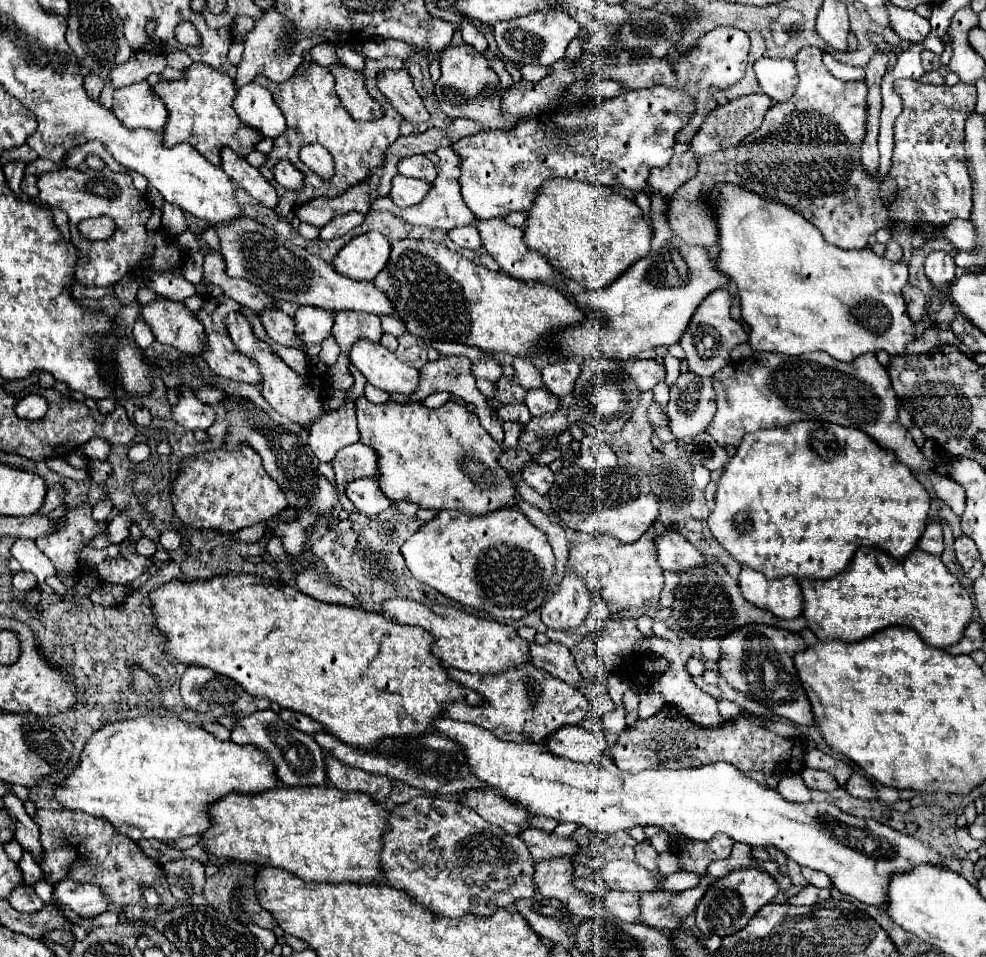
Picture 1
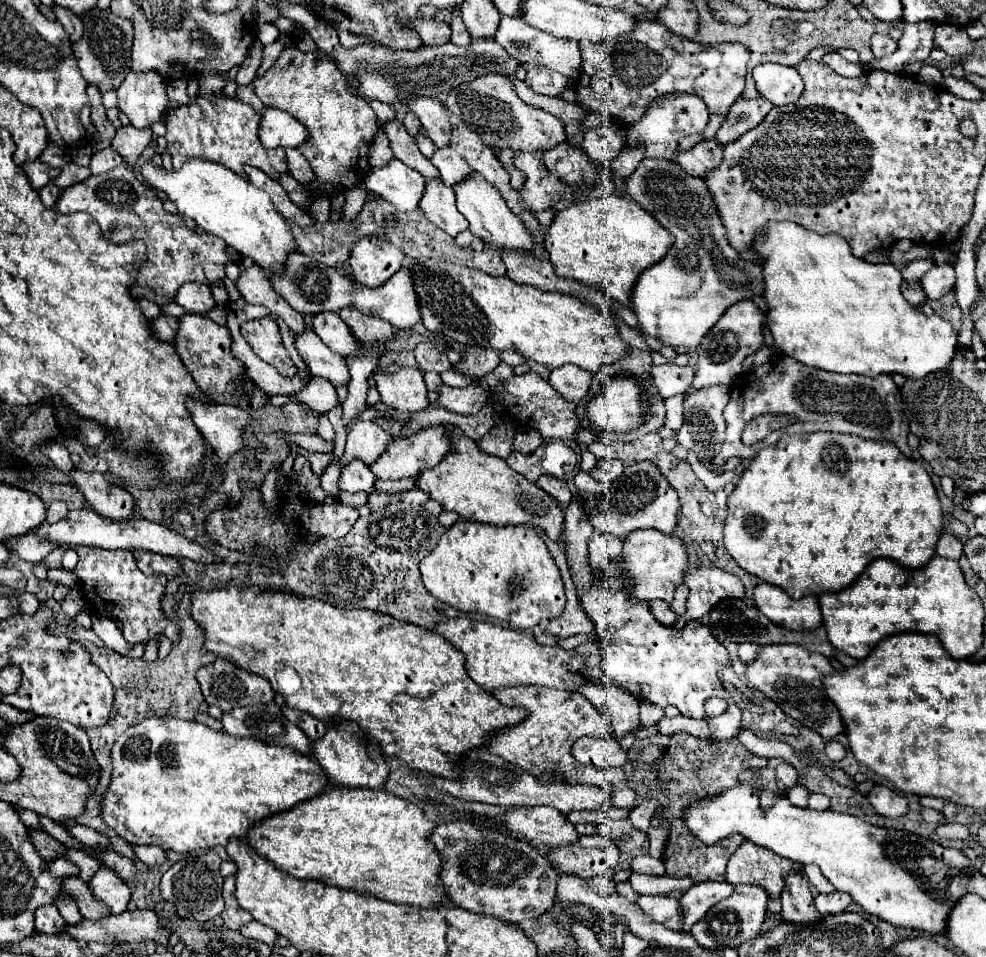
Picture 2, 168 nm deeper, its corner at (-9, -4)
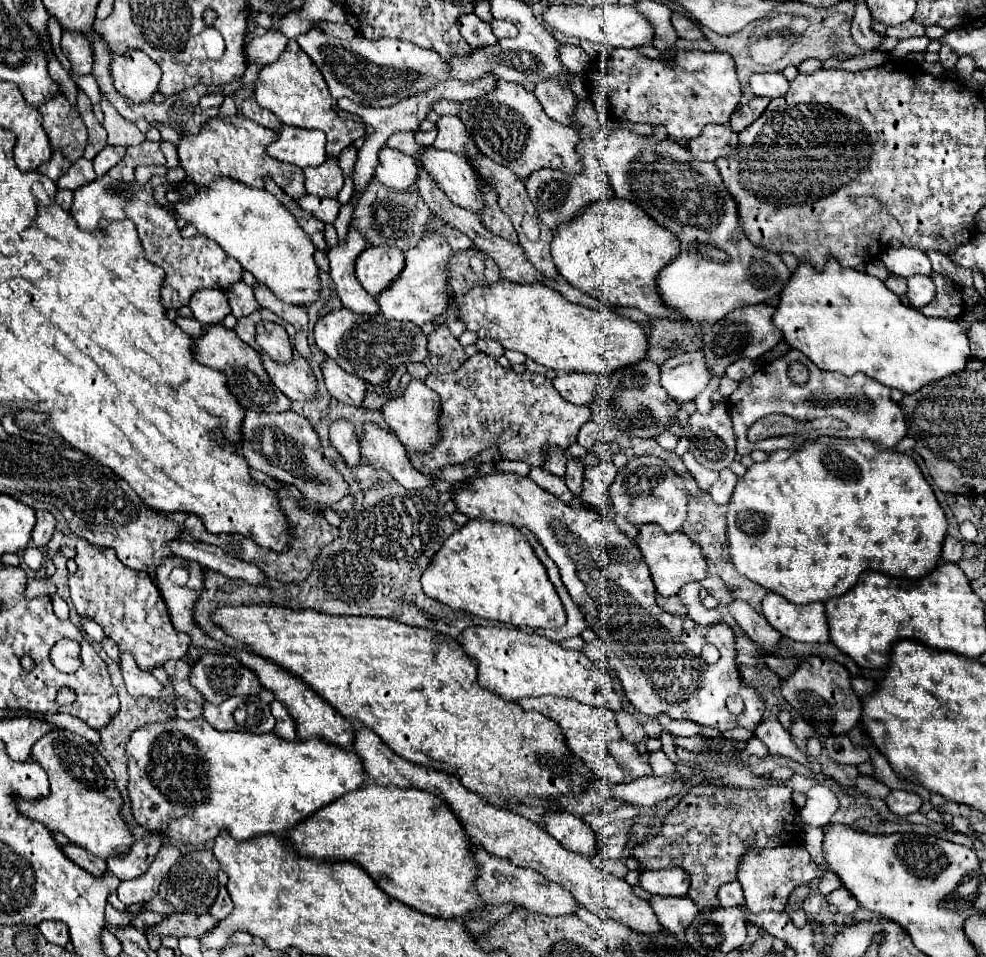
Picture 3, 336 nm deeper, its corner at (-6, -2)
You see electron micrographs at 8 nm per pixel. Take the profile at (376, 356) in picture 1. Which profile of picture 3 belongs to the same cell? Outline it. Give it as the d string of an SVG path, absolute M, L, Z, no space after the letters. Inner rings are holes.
M411 380L403 396L393 398L383 406L383 418L389 424L389 428L397 434L397 438L405 446L407 454L425 454L441 440L439 410L441 410L439 394L433 392L431 388L427 388L423 382Z

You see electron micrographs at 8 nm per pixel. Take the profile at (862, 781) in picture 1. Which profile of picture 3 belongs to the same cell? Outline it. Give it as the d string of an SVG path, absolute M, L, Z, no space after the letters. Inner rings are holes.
M891 790L891 794L885 798L889 810L899 816L907 816L913 812L919 812L921 808L921 796L907 792L907 790Z

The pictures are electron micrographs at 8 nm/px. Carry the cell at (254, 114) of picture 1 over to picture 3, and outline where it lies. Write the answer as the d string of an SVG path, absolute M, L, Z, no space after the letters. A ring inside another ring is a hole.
M283 126L279 138L267 148L269 156L285 164L295 164L299 168L321 166L325 162L325 134L321 130L303 130L293 126Z

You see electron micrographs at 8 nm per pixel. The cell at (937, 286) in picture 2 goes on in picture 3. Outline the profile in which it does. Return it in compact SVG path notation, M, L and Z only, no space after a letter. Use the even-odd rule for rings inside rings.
M915 274L907 278L907 298L913 308L921 308L929 304L933 296L935 296L935 284L933 280L929 280L929 276Z

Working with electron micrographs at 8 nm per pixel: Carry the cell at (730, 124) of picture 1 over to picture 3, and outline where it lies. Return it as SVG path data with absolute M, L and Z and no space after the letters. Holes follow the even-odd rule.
M755 96L749 104L739 106L739 108L735 110L735 114L731 116L729 126L731 126L735 132L741 132L743 128L747 128L749 124L753 124L753 122L765 112L767 104L769 104L767 98L757 98L757 96Z

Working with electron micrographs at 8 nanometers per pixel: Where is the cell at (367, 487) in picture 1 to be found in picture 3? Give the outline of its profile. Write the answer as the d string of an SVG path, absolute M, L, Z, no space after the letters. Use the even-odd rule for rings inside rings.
M345 418L333 422L331 428L329 428L329 438L331 438L331 444L345 458L345 462L347 462L349 468L353 468L353 466L359 464L361 452L359 452L359 438L357 438L353 422L349 422Z

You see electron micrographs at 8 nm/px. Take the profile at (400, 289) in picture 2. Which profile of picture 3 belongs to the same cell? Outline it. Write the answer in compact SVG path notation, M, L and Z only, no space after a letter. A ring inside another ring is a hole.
M431 218L427 222L429 234L421 238L421 242L411 248L407 256L407 266L403 268L401 276L391 284L387 292L381 292L377 298L381 314L387 320L407 320L417 326L425 322L433 322L437 316L441 316L447 310L447 286L449 286L449 258L453 256L453 250L447 246L447 242L437 236L439 218Z

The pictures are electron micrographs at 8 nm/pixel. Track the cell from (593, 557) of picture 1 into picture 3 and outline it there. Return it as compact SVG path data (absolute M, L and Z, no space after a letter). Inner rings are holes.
M643 524L639 528L639 538L637 538L637 546L641 548L645 562L651 570L655 588L661 596L673 596L681 590L683 584L687 582L695 582L695 580L705 580L709 574L709 566L707 566L707 558L703 556L699 544L695 544L687 534L683 532L673 532L667 534L663 532L663 528L659 528L659 524Z

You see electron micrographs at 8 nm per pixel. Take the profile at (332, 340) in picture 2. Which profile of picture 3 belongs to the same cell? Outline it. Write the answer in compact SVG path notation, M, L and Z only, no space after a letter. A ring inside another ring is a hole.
M347 308L331 310L315 324L315 342L343 370L371 386L385 386L391 370L407 364L409 358L411 362L423 362L429 356L427 336L417 324L387 320L383 314L359 316Z

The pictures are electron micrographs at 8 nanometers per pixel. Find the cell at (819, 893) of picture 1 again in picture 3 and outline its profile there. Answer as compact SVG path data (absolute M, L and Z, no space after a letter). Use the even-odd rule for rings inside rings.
M843 886L839 890L827 894L827 902L837 906L837 910L843 912L843 914L853 914L857 910L857 906L859 906L855 896L851 896L851 892L847 892L847 888L843 888Z

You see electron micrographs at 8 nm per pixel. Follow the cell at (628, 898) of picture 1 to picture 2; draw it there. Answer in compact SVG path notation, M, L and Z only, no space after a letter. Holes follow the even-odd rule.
M640 896L636 900L638 908L642 908L642 912L658 922L658 924L664 924L666 928L670 930L682 930L680 928L680 902L678 898L672 898L672 896Z

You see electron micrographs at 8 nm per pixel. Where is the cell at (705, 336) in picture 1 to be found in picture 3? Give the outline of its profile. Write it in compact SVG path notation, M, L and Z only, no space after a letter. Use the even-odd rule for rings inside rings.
M755 304L755 306L743 306L735 312L731 312L729 316L725 316L723 320L715 322L703 336L703 354L707 360L707 366L713 370L715 376L721 376L725 366L741 360L741 358L759 358L761 354L765 354L767 350L771 350L773 346L777 346L779 342L783 342L783 334L781 330L777 330L773 326L773 316L775 306L771 304Z

